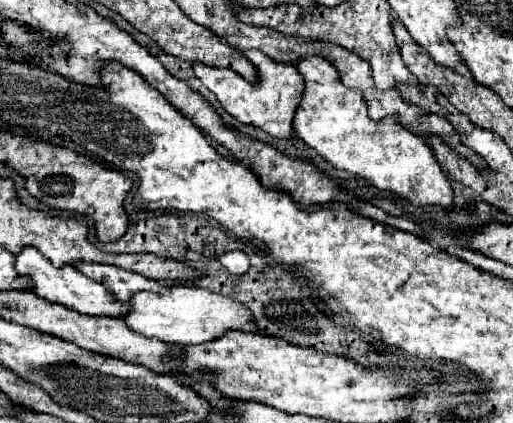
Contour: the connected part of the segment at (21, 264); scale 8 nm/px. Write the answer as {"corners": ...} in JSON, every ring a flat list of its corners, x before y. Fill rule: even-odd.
{"corners":[[23,249,17,255,17,269,21,275,29,275,33,279,35,285,35,293,39,297,45,297,53,303,65,305,73,311,79,311,83,315,105,315,105,317,119,317,119,313,123,313,123,305,119,305,119,301,111,301,111,293,107,293,107,289,103,285,99,285,97,281,91,281,89,277,83,277,83,273,79,273,79,269,75,269,73,265,65,265,65,267,55,267,51,265,51,261,47,261,37,249]]}

